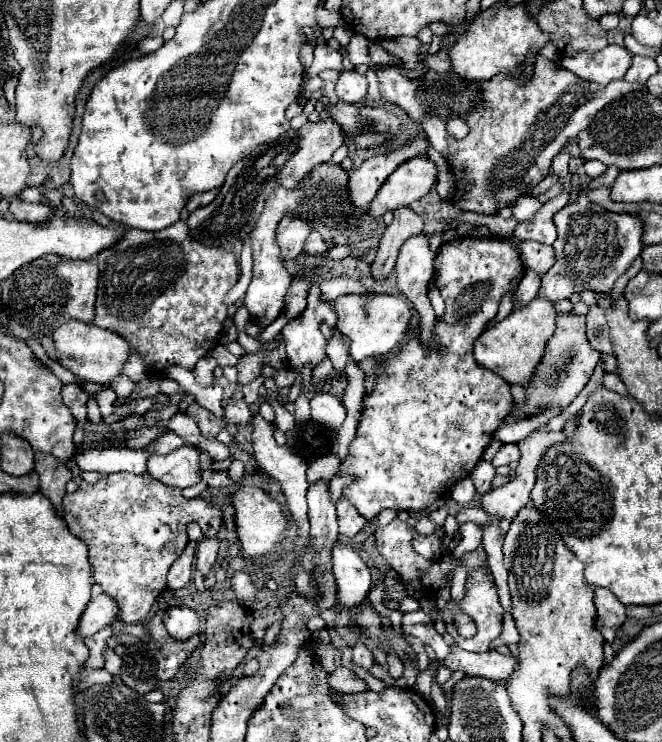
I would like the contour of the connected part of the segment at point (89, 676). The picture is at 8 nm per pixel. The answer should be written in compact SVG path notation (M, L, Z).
M86 668L82 672L82 682L80 682L80 690L84 690L86 686L94 686L94 684L110 684L114 682L114 676L110 672L106 672L104 668L102 670L92 670L92 668Z

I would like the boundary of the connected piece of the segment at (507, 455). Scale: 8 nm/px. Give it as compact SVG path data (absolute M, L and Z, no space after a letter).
M516 443L503 444L500 448L500 452L494 456L492 460L492 466L498 468L504 465L510 465L511 463L518 462L520 459L520 451Z

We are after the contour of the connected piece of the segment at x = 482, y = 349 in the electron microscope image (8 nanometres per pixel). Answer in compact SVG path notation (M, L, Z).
M534 298L530 304L514 310L510 316L506 316L494 328L482 332L478 336L478 340L474 342L474 358L482 368L496 372L508 384L526 388L534 376L536 366L540 364L540 360L544 356L546 342L552 338L554 328L556 328L554 306L548 304L548 300Z

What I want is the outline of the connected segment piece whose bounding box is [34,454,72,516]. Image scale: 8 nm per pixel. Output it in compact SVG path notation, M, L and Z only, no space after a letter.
M36 454L34 470L40 476L40 492L52 502L58 516L64 516L62 498L66 494L66 482L72 480L72 472L66 468L66 464L48 454Z

